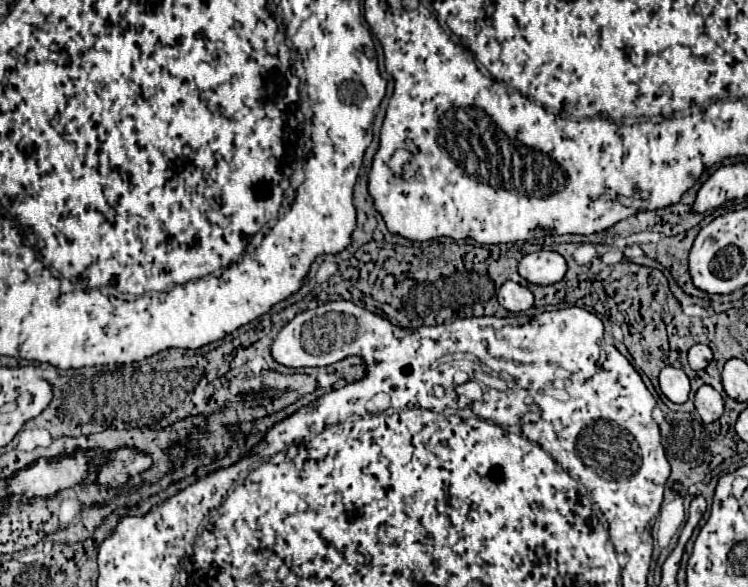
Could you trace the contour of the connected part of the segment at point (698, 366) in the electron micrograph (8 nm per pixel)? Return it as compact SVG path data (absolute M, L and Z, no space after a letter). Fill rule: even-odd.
M693 345L689 349L689 367L695 371L705 369L713 361L713 353L707 345Z

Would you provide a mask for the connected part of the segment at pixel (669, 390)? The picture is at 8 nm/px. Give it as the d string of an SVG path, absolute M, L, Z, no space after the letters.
M665 367L659 373L659 385L663 395L673 401L673 403L685 403L689 397L689 377L685 375L683 369L675 369L675 367Z

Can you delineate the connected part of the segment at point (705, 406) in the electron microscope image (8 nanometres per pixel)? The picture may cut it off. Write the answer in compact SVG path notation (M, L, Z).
M703 385L697 391L697 395L695 395L695 409L701 415L703 423L717 421L723 415L723 411L725 411L721 395L711 385Z

